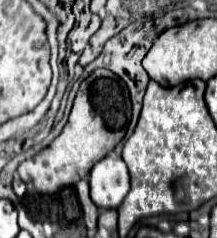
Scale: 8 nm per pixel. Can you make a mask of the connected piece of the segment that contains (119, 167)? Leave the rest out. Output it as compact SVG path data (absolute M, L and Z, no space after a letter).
M119 156L99 160L89 176L91 198L99 208L119 208L129 192L129 172Z

